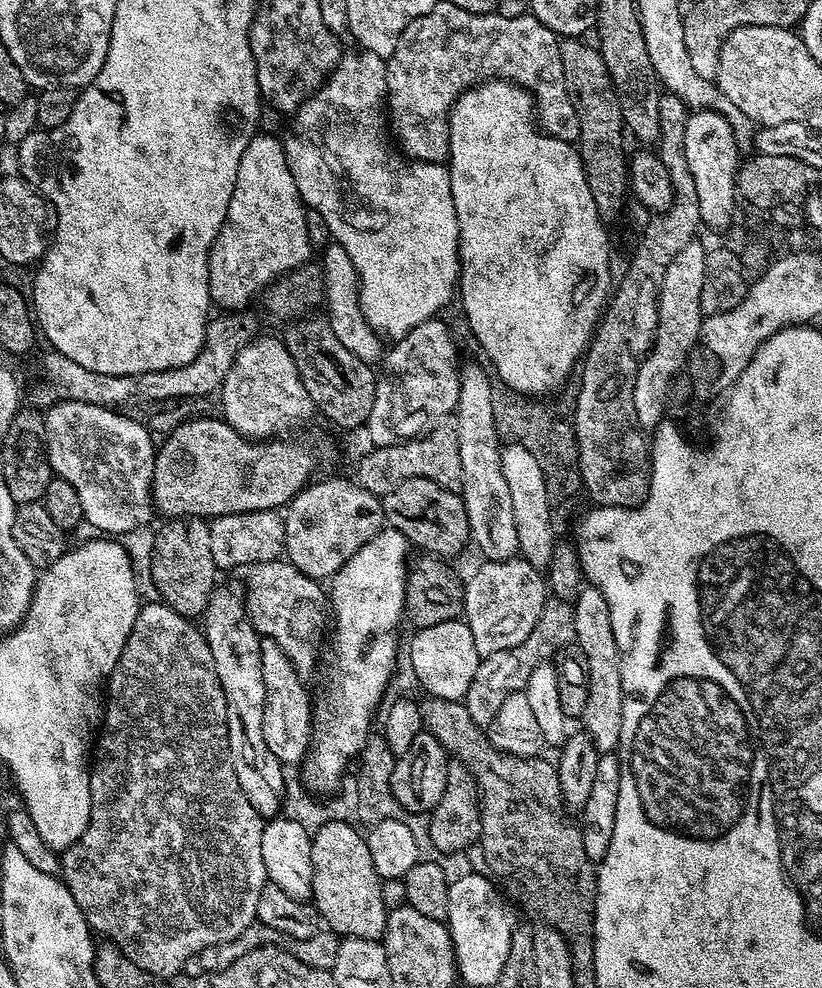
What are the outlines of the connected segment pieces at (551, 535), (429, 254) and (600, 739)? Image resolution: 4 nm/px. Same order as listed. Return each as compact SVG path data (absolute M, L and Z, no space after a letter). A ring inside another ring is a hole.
M508 442L500 449L502 474L506 474L506 486L510 486L510 506L514 510L514 526L518 530L519 555L530 566L544 570L552 561L552 555L558 543L556 532L552 529L552 500L550 489L542 478L534 454L518 442Z
M363 50L356 52L345 51L340 57L338 66L318 91L296 112L291 113L288 133L283 133L284 157L290 166L290 174L294 174L294 186L298 186L298 194L309 209L317 211L325 219L325 226L329 228L331 239L350 254L350 262L356 267L356 277L360 279L360 309L366 322L381 337L395 342L414 326L433 319L439 308L447 306L458 292L458 273L460 271L460 235L458 234L458 214L454 214L454 194L450 194L450 174L443 163L431 164L425 160L406 158L404 153L394 147L390 139L389 129L386 127L386 97L388 83L386 74L388 66L386 60L378 54Z
M589 587L583 593L582 601L600 619L600 624L592 628L592 648L586 642L580 644L582 653L586 656L586 666L589 667L589 697L586 698L586 708L582 717L583 731L594 742L597 750L603 754L616 752L622 738L622 670L620 669L620 651L618 642L614 642L614 626L610 626L610 606L602 594L602 590Z

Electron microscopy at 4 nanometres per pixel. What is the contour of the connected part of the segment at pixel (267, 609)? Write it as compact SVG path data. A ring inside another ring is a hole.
M284 558L248 564L239 569L238 576L246 593L248 617L252 619L256 631L265 641L283 650L300 677L308 678L316 668L316 659L320 656L319 644L323 640L325 643L326 629L330 624L330 600L325 589L324 592L320 589L323 588L321 581L311 580Z

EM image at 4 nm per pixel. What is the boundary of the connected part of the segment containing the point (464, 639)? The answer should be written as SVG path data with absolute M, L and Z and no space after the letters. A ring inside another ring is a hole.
M463 619L438 622L438 626L426 626L415 635L408 644L408 660L417 682L425 688L428 696L463 701L482 659L478 646L474 646L474 634L470 634L468 623Z

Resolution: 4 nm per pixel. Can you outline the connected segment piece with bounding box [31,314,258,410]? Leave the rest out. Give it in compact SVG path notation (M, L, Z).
M213 315L206 326L206 338L198 358L186 366L167 368L166 370L150 370L134 374L98 374L98 370L86 370L66 354L48 350L41 362L44 381L32 392L31 403L36 406L51 406L57 400L77 400L90 406L115 408L117 410L135 410L138 402L158 402L159 400L185 400L195 396L212 396L223 384L226 374L230 374L230 366L234 366L234 358L240 353L249 340L257 335L258 329L248 320L235 320L235 315Z

